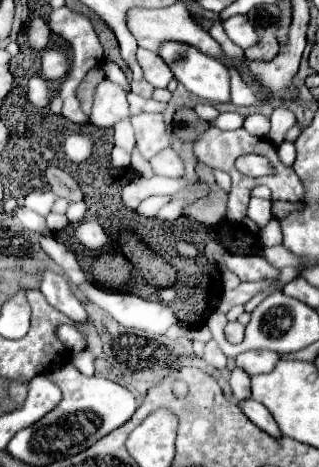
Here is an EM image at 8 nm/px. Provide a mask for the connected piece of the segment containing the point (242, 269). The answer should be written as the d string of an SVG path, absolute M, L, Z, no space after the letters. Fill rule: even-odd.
M223 254L221 264L235 272L243 282L255 282L255 280L265 280L265 278L275 278L279 272L269 266L263 258L259 256L239 256L239 254Z

